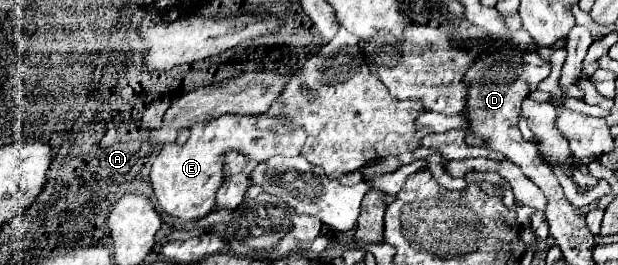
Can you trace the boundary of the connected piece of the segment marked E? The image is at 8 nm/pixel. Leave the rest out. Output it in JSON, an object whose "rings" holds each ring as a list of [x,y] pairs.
{"rings":[[[222,115],[214,121],[206,123],[196,123],[190,127],[190,139],[186,145],[176,145],[168,143],[162,147],[160,155],[152,163],[150,171],[150,181],[154,187],[154,195],[162,207],[172,217],[178,217],[182,221],[198,221],[212,213],[216,209],[216,193],[222,185],[222,165],[224,165],[225,153],[228,149],[238,149],[242,155],[254,161],[268,161],[272,155],[284,155],[284,157],[294,157],[300,155],[300,149],[304,147],[306,135],[302,135],[302,127],[290,127],[288,133],[274,133],[274,131],[260,131],[256,129],[256,117],[250,115]]]}

